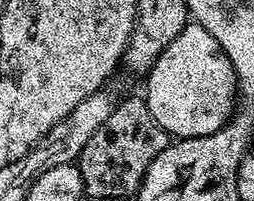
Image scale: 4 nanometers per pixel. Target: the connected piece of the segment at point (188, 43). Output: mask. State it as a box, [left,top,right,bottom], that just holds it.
[145,22,237,138]

